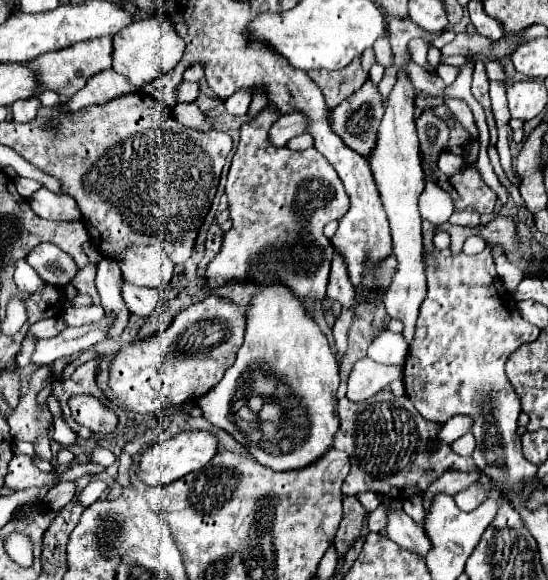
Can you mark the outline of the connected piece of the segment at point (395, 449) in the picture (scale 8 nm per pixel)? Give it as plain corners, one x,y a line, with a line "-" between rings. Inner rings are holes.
382,389
376,397
352,403
346,397
338,401
340,429
334,435
334,449
342,449
350,455
350,473
342,483
344,495
362,491
390,495
394,499
406,499
422,495
428,485
438,479
446,469
478,471
472,459
454,455
450,445
438,445
436,451
428,453
426,445
438,433
440,425
426,421
408,397
394,397
388,389

